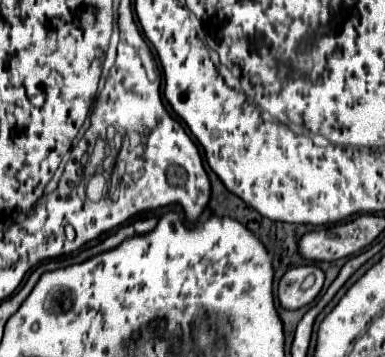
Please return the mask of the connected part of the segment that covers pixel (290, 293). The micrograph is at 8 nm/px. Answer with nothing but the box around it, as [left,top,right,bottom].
[277,266,325,310]

